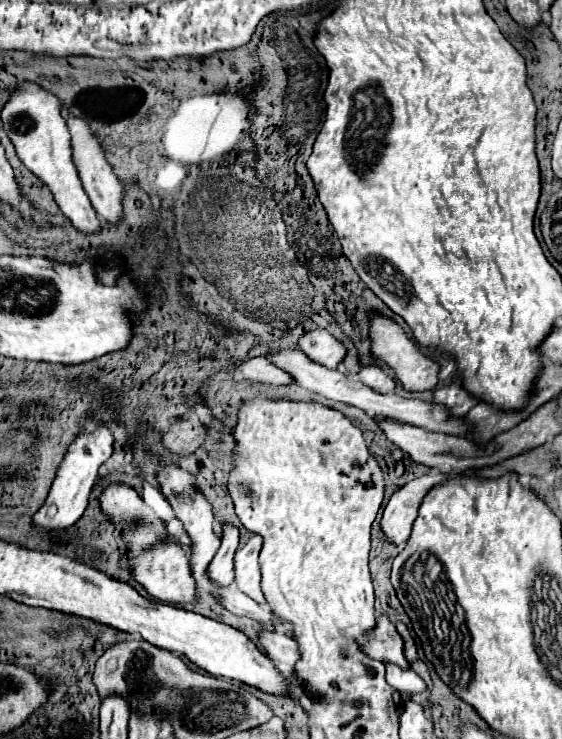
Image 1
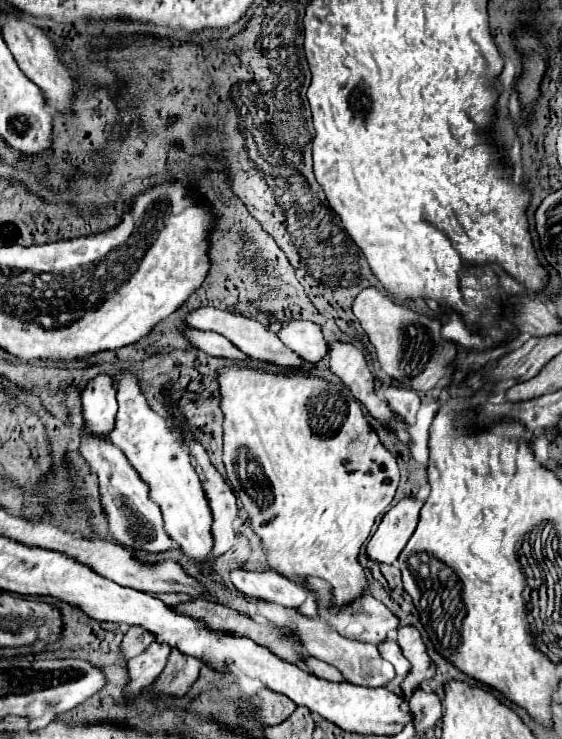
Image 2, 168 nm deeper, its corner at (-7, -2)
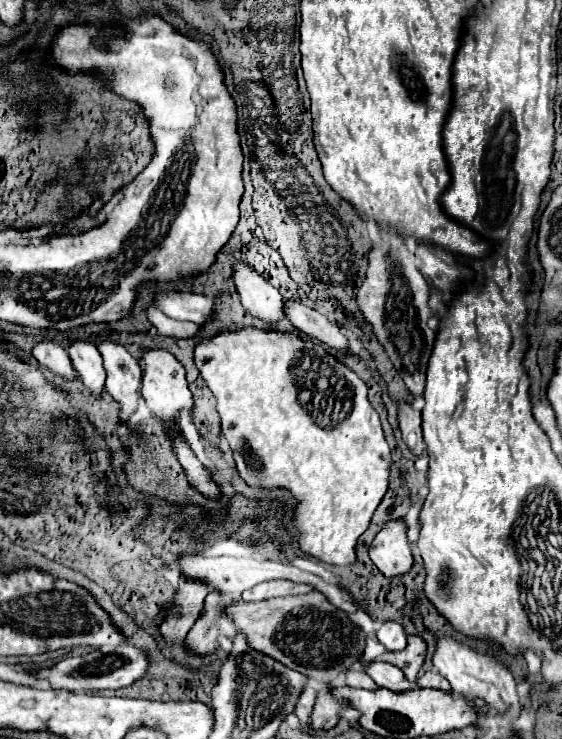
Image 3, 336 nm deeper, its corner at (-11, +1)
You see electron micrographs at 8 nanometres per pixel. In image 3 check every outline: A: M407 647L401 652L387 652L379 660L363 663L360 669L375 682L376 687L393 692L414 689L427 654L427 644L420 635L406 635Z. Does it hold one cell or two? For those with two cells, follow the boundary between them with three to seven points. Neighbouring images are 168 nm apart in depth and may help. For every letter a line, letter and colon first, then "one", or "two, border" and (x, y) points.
A: two, border (379, 660), (389, 661), (394, 664), (414, 685)

